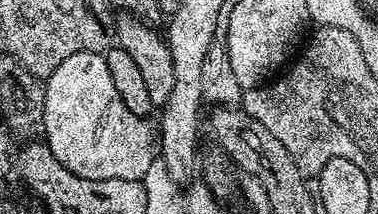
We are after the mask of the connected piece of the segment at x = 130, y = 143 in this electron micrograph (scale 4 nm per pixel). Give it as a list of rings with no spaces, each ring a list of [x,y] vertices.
[[[98,50],[93,51],[78,51],[73,53],[73,57],[65,57],[65,61],[61,61],[61,65],[57,65],[57,69],[53,69],[51,75],[46,76],[45,79],[45,121],[44,134],[46,150],[53,153],[53,157],[65,169],[69,169],[75,175],[80,175],[86,179],[138,179],[140,181],[146,180],[146,175],[150,173],[151,166],[157,163],[157,127],[150,118],[136,115],[125,105],[125,101],[118,92],[117,85],[113,81],[113,73],[107,64],[106,54],[100,53]]]

